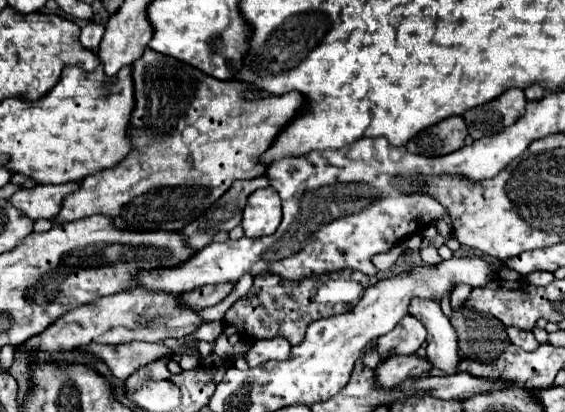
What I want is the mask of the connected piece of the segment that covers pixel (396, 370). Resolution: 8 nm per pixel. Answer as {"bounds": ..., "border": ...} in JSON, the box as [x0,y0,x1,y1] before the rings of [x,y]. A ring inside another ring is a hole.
{"bounds":[376,355,434,389],"border":[[[408,355],[408,357],[390,357],[390,361],[382,361],[382,365],[376,367],[378,381],[390,389],[390,385],[398,385],[398,381],[404,381],[406,377],[420,377],[426,375],[434,365],[428,357]]]}

